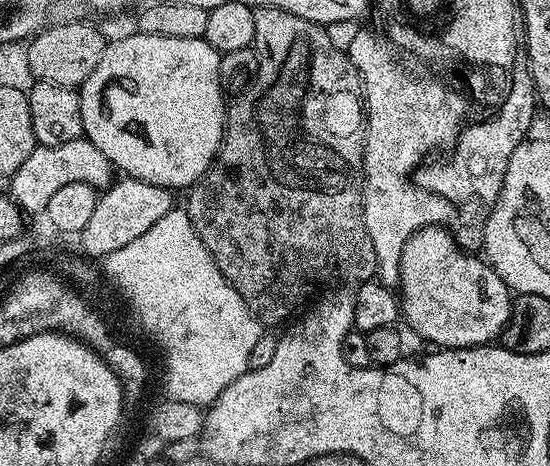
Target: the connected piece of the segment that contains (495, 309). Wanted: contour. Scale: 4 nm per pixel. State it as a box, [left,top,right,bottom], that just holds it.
[398,225,514,350]

